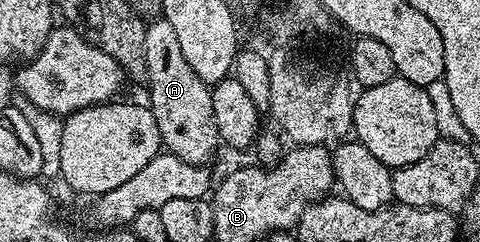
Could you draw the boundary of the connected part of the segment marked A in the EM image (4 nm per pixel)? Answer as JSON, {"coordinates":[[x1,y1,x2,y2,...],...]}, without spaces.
{"coordinates":[[156,17,153,23,149,22,144,28,144,40,148,70,146,103,158,121,163,150,195,167,211,164,211,159,216,155,216,146,222,143,218,121,214,121,212,87,204,83,194,69,190,69,170,21]]}

